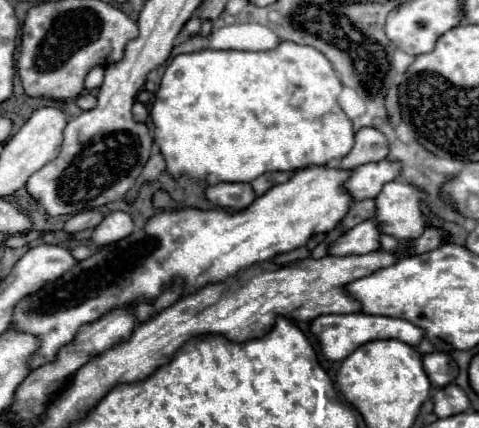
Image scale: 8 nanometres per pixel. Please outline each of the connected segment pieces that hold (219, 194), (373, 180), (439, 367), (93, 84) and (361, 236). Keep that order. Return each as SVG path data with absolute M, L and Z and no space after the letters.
M216 184L206 186L206 196L210 202L214 202L220 208L226 210L242 210L248 208L256 194L250 184Z
M380 160L372 164L362 164L362 168L354 168L342 188L352 196L352 200L366 200L378 196L378 188L382 188L382 184L386 182L392 182L396 176L398 164Z
M432 352L424 356L424 370L432 382L434 388L444 388L446 384L452 384L458 376L458 366L452 360L450 354Z
M98 66L98 68L92 68L90 72L88 72L88 76L86 76L86 90L94 90L94 88L98 88L100 84L102 84L102 78L104 78L104 68L102 66Z
M364 220L348 232L344 232L336 242L328 246L330 256L350 256L350 254L368 254L380 248L380 232L374 232L374 224Z

